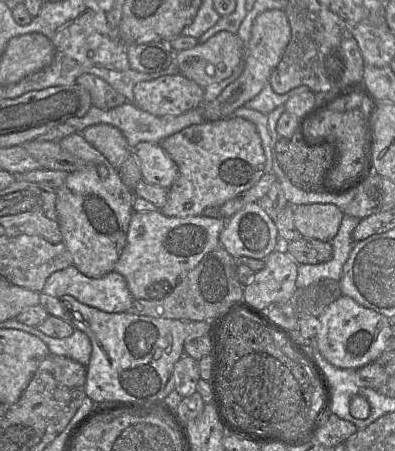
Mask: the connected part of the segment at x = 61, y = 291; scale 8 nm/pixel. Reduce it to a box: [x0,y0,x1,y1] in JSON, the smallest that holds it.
[42,265,135,313]

